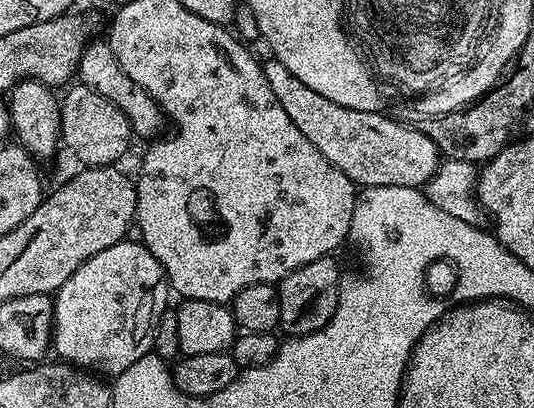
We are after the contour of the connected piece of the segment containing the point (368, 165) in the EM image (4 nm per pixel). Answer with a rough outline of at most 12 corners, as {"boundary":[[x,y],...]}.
{"boundary":[[273,56],[265,80],[301,136],[356,187],[423,188],[437,144],[325,100]]}

